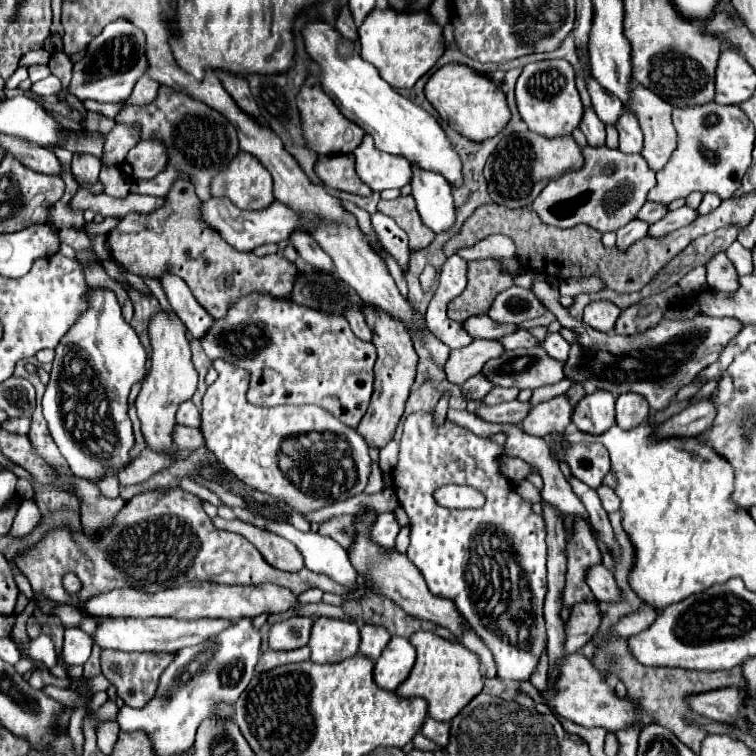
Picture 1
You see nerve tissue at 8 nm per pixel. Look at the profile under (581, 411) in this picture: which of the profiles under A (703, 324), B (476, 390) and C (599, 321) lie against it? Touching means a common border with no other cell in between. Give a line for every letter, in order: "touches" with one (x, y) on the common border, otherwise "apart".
A: touches (607, 390)
B: apart
C: apart

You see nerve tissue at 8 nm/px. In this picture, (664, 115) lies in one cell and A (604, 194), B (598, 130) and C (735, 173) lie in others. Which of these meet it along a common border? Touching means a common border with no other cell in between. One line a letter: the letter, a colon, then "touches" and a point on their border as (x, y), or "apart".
A: touches (647, 163)
B: apart
C: touches (675, 139)

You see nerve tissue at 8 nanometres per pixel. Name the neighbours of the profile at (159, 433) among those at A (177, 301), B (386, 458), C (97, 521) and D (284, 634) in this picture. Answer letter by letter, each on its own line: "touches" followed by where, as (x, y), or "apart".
A: touches (182, 323)
B: apart
C: apart
D: apart

